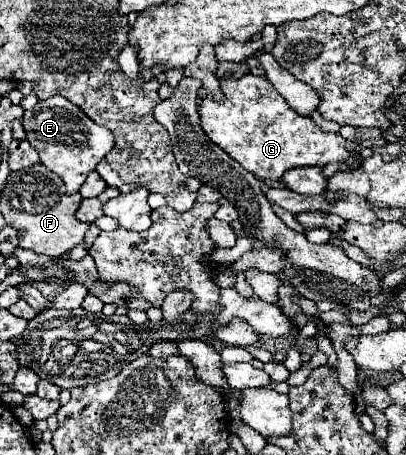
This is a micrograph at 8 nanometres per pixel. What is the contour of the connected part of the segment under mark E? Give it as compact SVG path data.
M52 96L38 102L34 108L24 110L24 130L28 142L36 148L40 162L62 178L66 194L74 194L84 184L86 176L100 164L100 160L112 150L114 136L100 124L94 124L80 108L62 96Z

